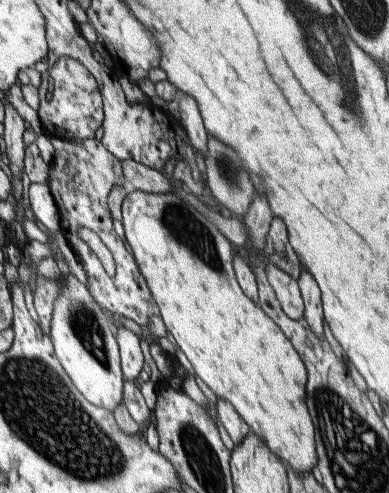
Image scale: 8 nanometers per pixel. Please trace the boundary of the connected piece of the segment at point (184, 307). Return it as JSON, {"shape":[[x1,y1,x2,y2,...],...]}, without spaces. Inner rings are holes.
{"shape":[[129,190,121,204,121,216,127,250,131,252,139,274,149,286,165,330,191,362,195,376,219,400,225,400,233,406,233,410,249,426,249,432,253,436,259,436,265,446,285,464,287,470,295,472,297,476,309,474,311,466,317,462,317,456,313,446,313,424,305,408,305,364,301,362,297,350,283,334,283,330,271,318,267,318,257,304,247,300,235,282,231,268,231,244,221,236,213,222,209,222,191,206,191,202,177,198,173,192,153,194]]}

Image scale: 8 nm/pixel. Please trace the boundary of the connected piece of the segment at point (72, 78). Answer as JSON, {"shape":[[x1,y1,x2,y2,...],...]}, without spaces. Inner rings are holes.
{"shape":[[59,56,57,62,53,66,47,68,47,72,51,72,51,100,47,100,45,104,39,104,39,120,41,120,41,128,43,134,51,140,67,140,71,144,77,144,81,140,93,140,95,138,95,130,103,124,103,98,99,92,99,84,97,80,91,76,91,72,81,66,81,62,77,62,75,58,69,56]]}

